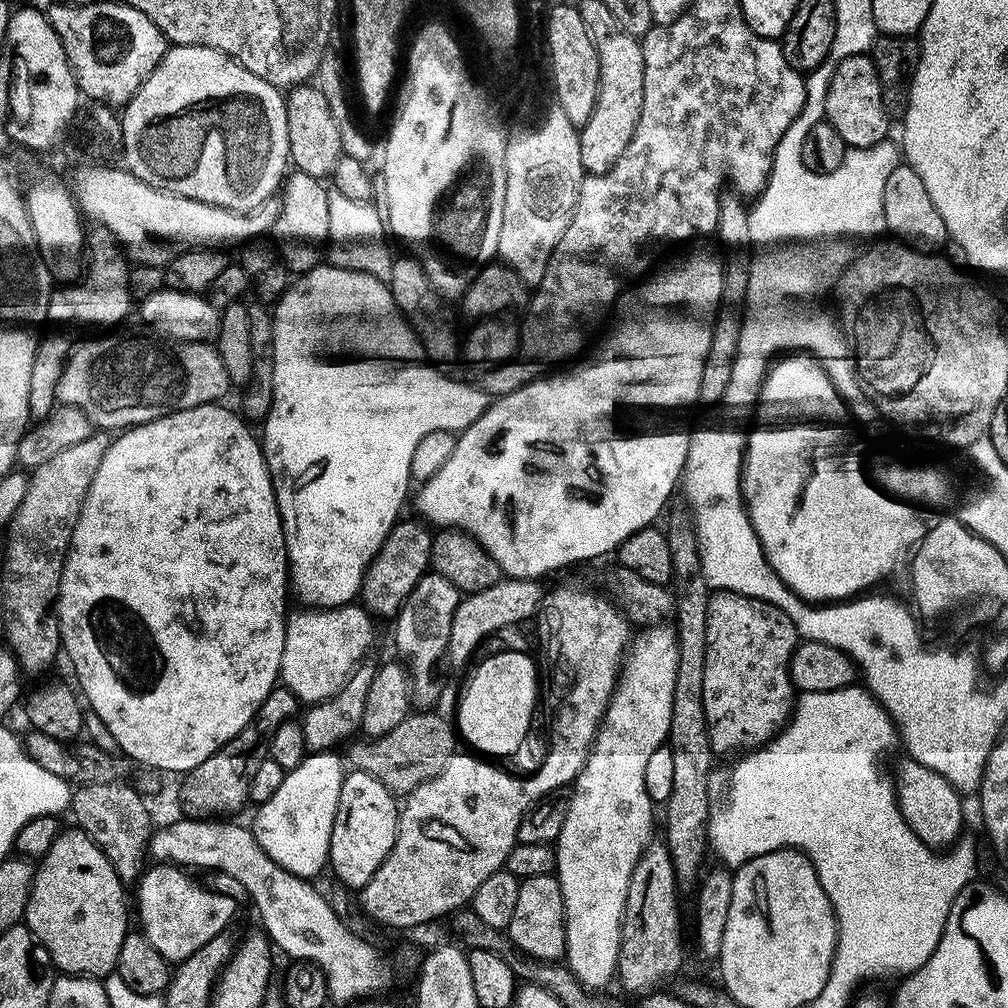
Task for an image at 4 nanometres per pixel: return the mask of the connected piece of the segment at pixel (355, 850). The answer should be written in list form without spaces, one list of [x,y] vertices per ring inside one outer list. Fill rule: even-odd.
[[[349,771],[338,794],[328,851],[328,864],[346,887],[359,890],[366,886],[366,882],[370,882],[370,878],[374,878],[378,866],[382,866],[394,846],[397,823],[397,797],[369,772]]]

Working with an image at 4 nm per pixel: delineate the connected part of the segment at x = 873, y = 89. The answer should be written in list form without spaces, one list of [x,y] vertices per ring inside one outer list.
[[[871,55],[847,57],[834,70],[829,93],[826,94],[825,117],[834,126],[834,130],[842,134],[849,149],[872,148],[887,137],[884,135],[888,132],[890,113],[884,107],[882,90]]]

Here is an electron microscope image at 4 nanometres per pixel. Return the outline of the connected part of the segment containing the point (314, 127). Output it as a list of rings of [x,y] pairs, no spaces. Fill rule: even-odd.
[[[305,82],[295,85],[286,92],[286,122],[290,150],[288,155],[291,163],[299,172],[305,172],[317,178],[331,177],[336,170],[336,163],[341,160],[338,122],[327,105],[326,96],[320,92],[315,83]]]

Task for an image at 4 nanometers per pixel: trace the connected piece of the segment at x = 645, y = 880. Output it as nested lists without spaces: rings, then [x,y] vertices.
[[[652,842],[638,858],[626,894],[624,919],[621,922],[620,957],[616,964],[616,980],[623,990],[635,998],[659,991],[684,964],[684,936],[680,933],[680,900],[676,897],[678,883],[672,856],[664,842]]]

